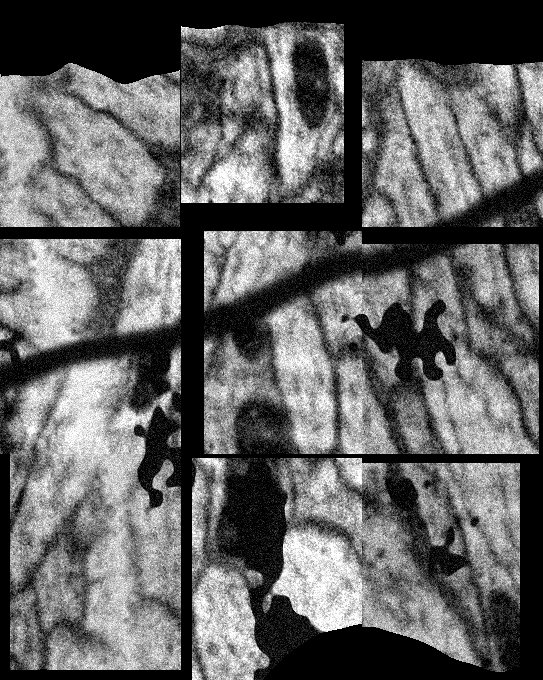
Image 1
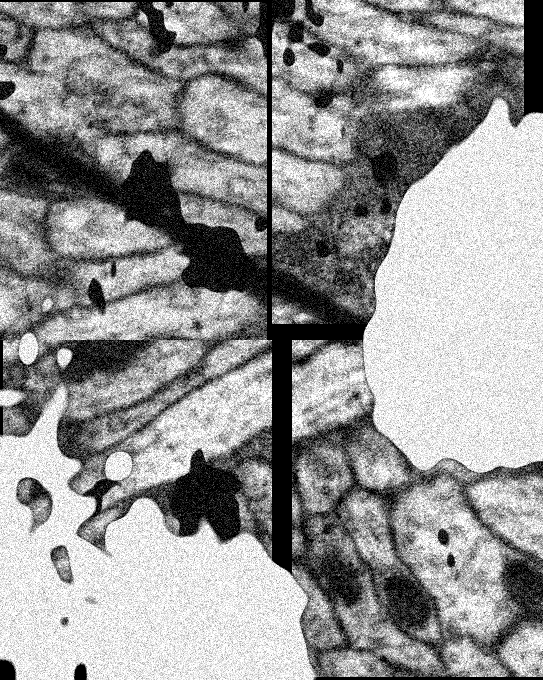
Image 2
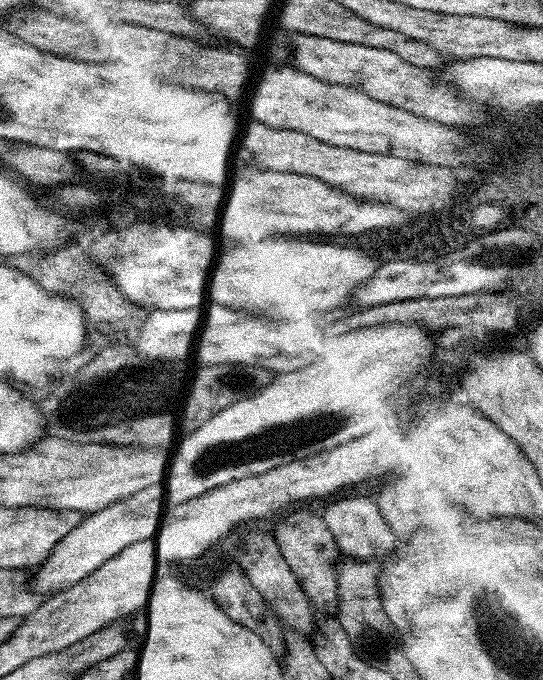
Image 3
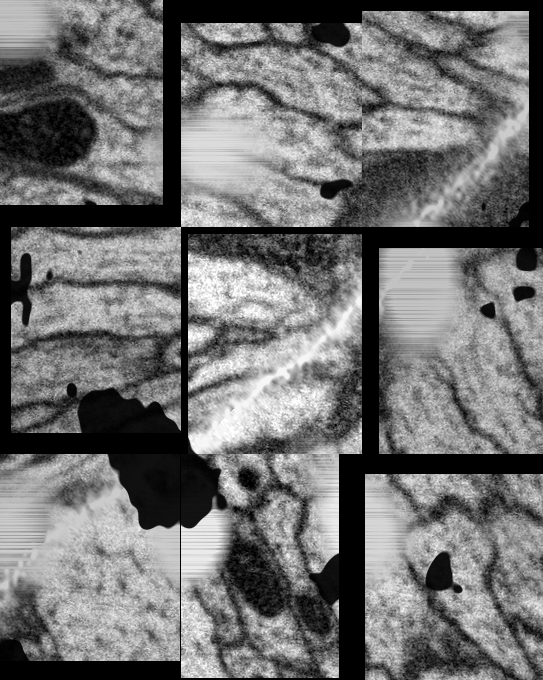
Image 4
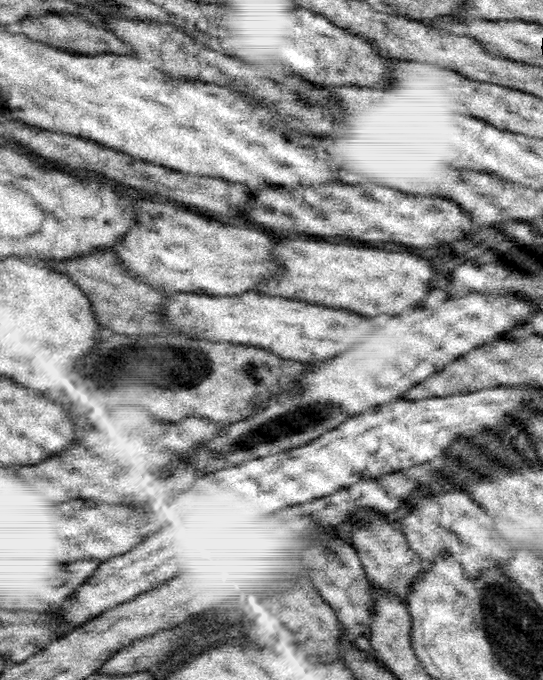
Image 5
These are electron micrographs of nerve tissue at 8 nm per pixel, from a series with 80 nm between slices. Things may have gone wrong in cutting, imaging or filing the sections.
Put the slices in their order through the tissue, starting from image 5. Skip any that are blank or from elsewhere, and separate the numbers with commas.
5, 1, 3, 2, 4

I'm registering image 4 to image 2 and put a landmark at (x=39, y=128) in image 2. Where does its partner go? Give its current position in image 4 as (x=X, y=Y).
(x=68, y=63)

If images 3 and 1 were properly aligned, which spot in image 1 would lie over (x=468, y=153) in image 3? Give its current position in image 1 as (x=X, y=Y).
(x=437, y=155)

